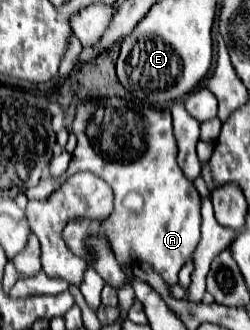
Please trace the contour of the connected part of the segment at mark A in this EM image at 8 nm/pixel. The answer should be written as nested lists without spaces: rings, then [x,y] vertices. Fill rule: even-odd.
[[[106,97],[106,99],[90,99],[76,109],[74,117],[74,133],[78,137],[78,145],[72,153],[70,165],[60,177],[42,177],[40,183],[26,191],[28,199],[42,199],[48,197],[60,183],[64,183],[66,177],[78,173],[78,171],[90,171],[104,181],[114,191],[114,211],[106,219],[72,219],[62,231],[62,239],[66,247],[78,255],[84,257],[84,237],[90,233],[106,233],[112,251],[120,265],[132,265],[136,261],[148,261],[168,285],[178,283],[178,273],[184,267],[186,261],[192,259],[198,243],[200,243],[200,193],[196,191],[194,183],[182,173],[182,169],[176,163],[178,147],[174,139],[171,124],[170,109],[155,109],[153,107],[140,107],[138,117],[138,105],[128,107],[128,101],[120,97]]]

